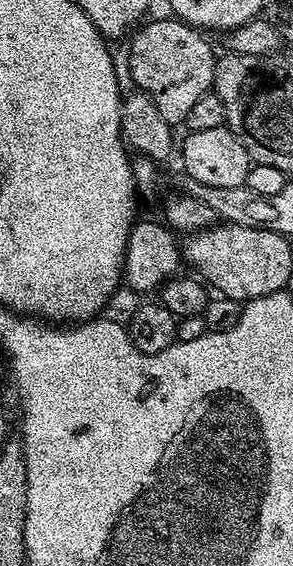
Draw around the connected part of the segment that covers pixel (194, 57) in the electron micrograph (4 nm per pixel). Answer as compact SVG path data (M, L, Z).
M179 19L171 20L149 20L141 24L131 34L128 45L131 84L139 92L150 95L154 107L158 107L158 115L162 115L165 123L176 127L184 122L194 103L212 89L218 57L212 54L212 45L201 30Z

